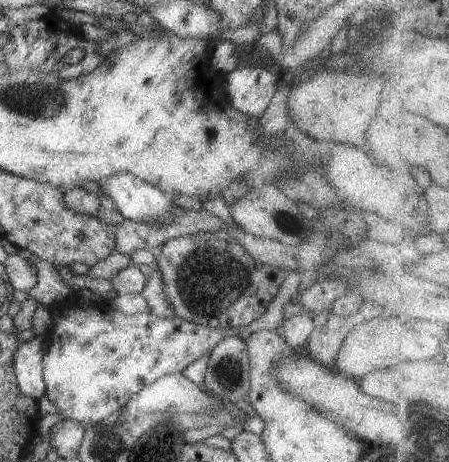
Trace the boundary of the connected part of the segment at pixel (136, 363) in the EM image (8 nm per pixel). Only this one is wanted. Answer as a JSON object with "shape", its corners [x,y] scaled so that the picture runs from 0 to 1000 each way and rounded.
{"shape":[[[207,660],[187,669],[122,662],[118,675],[118,701],[102,723],[109,751],[94,781],[100,853],[143,909],[165,909],[192,924],[218,918],[276,883],[303,851],[343,825],[374,810],[405,805],[423,786],[463,768],[499,729],[535,725],[543,734],[550,725],[548,710],[468,712],[396,684],[361,690],[334,675],[290,682],[258,669],[227,669]]]}

